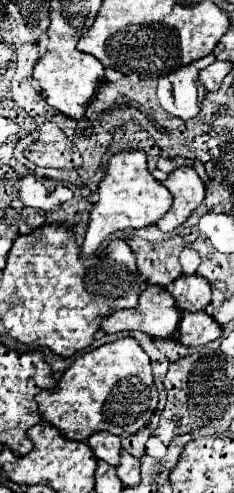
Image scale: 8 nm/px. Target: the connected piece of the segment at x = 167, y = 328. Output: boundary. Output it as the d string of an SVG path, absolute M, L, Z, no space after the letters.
M148 285L138 299L134 309L116 309L102 319L102 329L106 333L118 331L144 331L158 339L168 339L176 333L180 323L180 309L176 307L172 295L158 285Z

